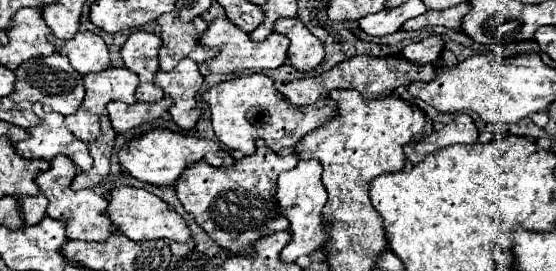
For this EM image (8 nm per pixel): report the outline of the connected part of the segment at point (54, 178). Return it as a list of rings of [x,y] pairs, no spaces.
[[[58,156],[50,162],[50,170],[36,176],[36,184],[40,186],[42,194],[48,198],[48,210],[46,214],[50,218],[66,220],[66,236],[70,240],[94,240],[94,242],[106,242],[110,234],[116,232],[116,226],[112,226],[112,220],[108,220],[106,208],[108,200],[98,196],[94,190],[78,190],[74,192],[70,188],[72,178],[76,176],[76,166],[68,156]]]

